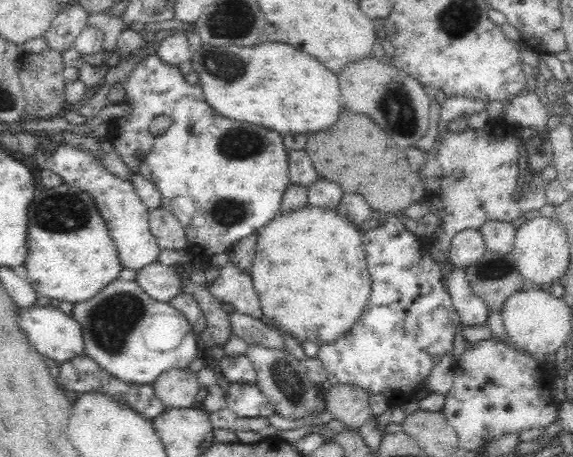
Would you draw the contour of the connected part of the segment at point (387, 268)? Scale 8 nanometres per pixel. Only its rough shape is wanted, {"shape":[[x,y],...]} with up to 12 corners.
{"shape":[[398,215],[361,234],[367,306],[317,357],[338,384],[414,398],[461,321]]}

